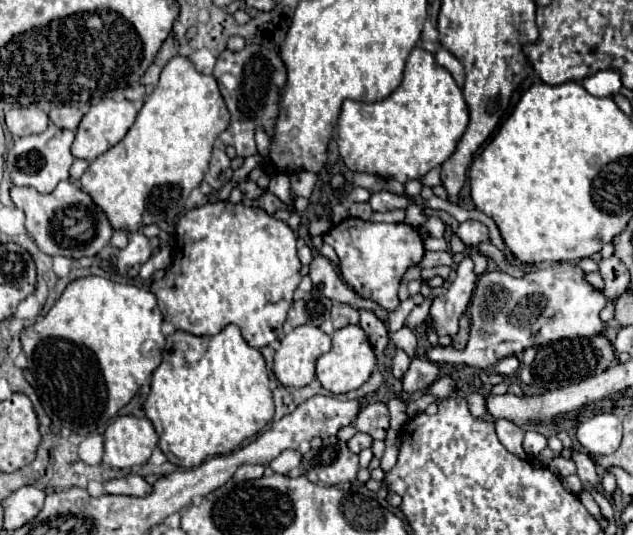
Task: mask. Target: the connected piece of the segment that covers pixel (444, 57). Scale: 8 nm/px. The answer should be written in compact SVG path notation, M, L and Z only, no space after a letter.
M437 49L435 51L435 61L443 67L443 69L447 69L451 75L453 75L453 79L457 81L457 85L459 87L463 87L463 79L465 79L465 71L463 71L463 65L457 61L457 57L453 55L453 53L449 53L447 49Z

